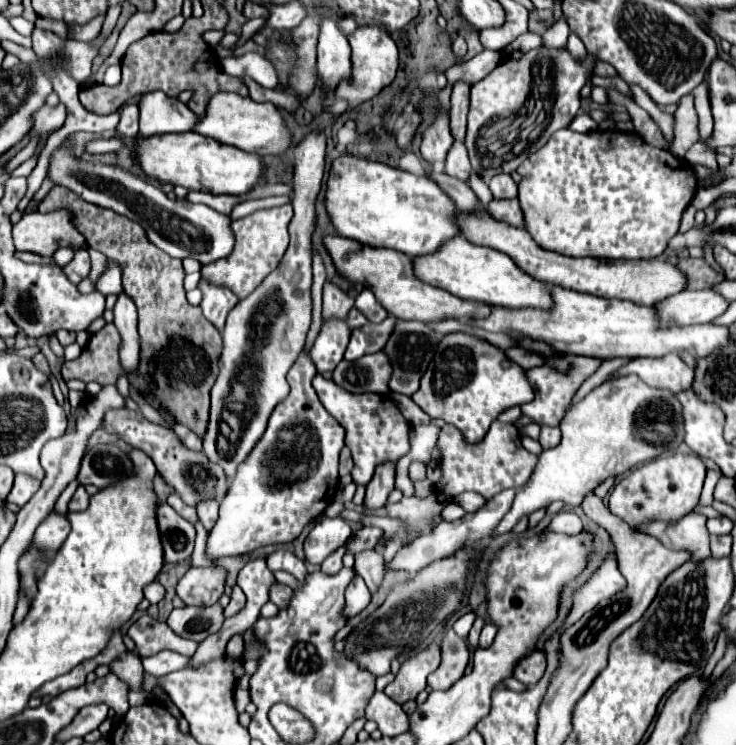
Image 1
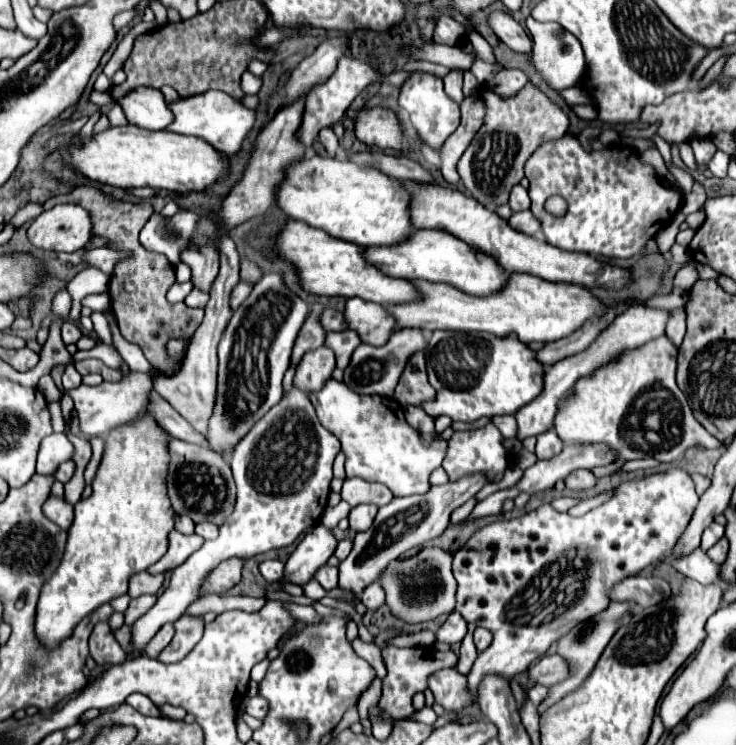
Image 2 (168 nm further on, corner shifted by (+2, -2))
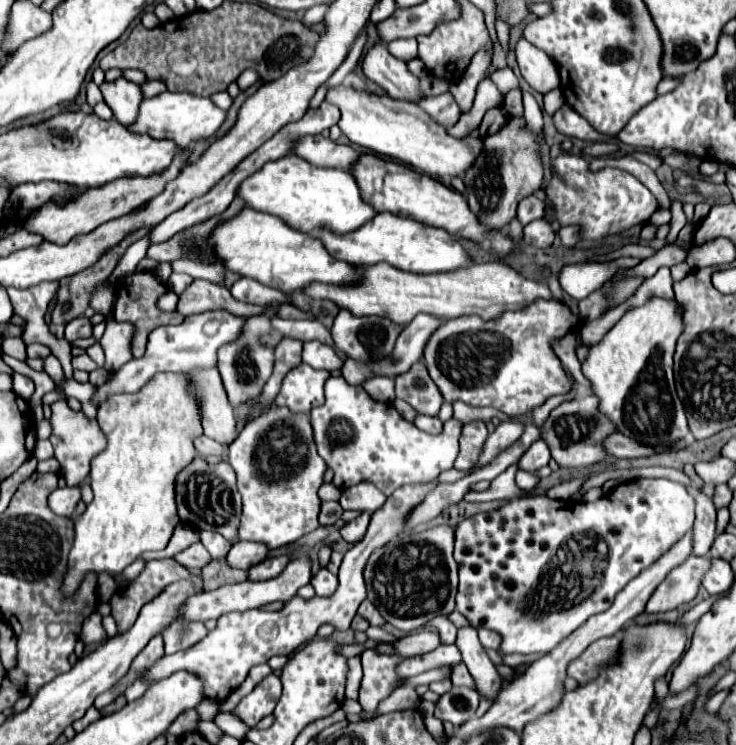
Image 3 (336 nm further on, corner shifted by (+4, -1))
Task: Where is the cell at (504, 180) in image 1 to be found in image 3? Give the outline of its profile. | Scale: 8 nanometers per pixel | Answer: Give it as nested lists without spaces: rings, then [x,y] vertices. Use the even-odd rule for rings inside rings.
[[[529,196],[529,198],[521,200],[517,218],[519,218],[519,222],[521,222],[523,226],[529,224],[529,222],[533,222],[533,220],[545,218],[545,202],[539,200],[537,196]]]

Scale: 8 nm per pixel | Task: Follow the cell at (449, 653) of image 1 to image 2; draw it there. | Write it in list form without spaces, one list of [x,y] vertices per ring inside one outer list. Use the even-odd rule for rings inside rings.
[[[455,667],[435,671],[429,677],[429,689],[435,695],[435,701],[445,711],[459,711],[471,701],[471,695],[467,695],[465,687],[467,687],[467,679],[465,675],[459,675]]]

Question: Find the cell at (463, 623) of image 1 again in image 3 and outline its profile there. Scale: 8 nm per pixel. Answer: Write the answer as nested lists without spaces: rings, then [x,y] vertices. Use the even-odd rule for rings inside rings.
[[[439,616],[439,618],[433,618],[431,622],[437,630],[439,630],[439,636],[441,636],[441,644],[453,644],[455,642],[455,636],[457,636],[457,628],[447,620],[447,616]]]

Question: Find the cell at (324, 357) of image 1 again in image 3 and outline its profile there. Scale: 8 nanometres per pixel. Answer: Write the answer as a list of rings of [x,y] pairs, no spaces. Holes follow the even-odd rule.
[[[307,364],[293,368],[275,398],[275,406],[287,406],[293,412],[311,412],[323,402],[323,384],[331,374],[327,370],[315,370]]]

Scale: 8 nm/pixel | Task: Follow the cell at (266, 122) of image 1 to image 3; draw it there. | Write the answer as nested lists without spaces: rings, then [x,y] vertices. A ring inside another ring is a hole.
[[[161,92],[141,102],[137,122],[133,122],[133,126],[127,126],[127,130],[133,130],[137,134],[145,132],[157,140],[173,140],[179,148],[187,148],[199,138],[205,138],[217,132],[225,116],[227,116],[225,110],[217,108],[209,98],[191,96],[187,92]]]

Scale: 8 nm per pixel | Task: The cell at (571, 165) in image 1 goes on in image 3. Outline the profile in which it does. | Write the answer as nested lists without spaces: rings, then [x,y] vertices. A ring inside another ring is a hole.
[[[565,152],[553,160],[553,166],[557,176],[553,176],[547,188],[547,196],[553,204],[553,208],[547,204],[547,220],[557,220],[561,226],[581,226],[583,240],[597,240],[607,234],[619,234],[635,224],[645,224],[659,208],[655,196],[629,172],[615,168],[591,172],[589,164],[581,156]]]

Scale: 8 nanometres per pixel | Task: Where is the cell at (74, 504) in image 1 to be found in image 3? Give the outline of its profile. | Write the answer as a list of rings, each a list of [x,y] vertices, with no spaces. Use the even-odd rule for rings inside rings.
[[[57,400],[51,404],[51,444],[55,448],[55,458],[61,464],[61,474],[67,480],[67,486],[81,484],[89,474],[91,460],[105,450],[105,434],[101,434],[101,428],[97,420],[87,418],[81,410],[71,410],[65,400]]]

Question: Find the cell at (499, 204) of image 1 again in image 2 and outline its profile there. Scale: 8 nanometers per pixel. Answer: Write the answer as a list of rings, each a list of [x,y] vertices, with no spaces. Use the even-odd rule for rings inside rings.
[[[527,209],[527,211],[519,211],[519,213],[513,213],[507,221],[513,229],[525,233],[525,235],[533,235],[533,237],[539,237],[541,235],[541,225],[539,221],[533,217],[533,213]]]

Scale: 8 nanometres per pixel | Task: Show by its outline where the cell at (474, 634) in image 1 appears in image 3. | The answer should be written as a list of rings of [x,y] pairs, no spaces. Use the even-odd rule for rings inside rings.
[[[463,662],[461,664],[455,664],[453,674],[451,674],[451,682],[453,682],[453,686],[473,688],[473,678],[469,678],[469,670],[467,670],[467,666]]]

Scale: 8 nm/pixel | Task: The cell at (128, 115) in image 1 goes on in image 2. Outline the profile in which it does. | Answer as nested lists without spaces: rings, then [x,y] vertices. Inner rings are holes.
[[[113,105],[111,111],[107,113],[107,117],[109,117],[109,121],[111,121],[113,127],[123,127],[123,125],[127,125],[127,119],[125,119],[123,109],[121,109],[119,105]]]

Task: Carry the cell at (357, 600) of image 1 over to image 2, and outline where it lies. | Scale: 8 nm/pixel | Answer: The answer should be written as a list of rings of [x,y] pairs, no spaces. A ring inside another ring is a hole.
[[[467,475],[455,483],[445,483],[439,487],[431,487],[423,495],[411,495],[411,497],[395,497],[391,503],[383,505],[373,521],[373,525],[355,535],[355,545],[353,551],[345,561],[339,565],[339,589],[351,591],[357,597],[363,593],[363,589],[379,581],[379,575],[385,571],[387,563],[401,559],[409,549],[415,547],[425,547],[433,539],[441,537],[445,529],[449,527],[449,515],[453,513],[455,507],[463,505],[475,493],[485,485],[483,475]]]

